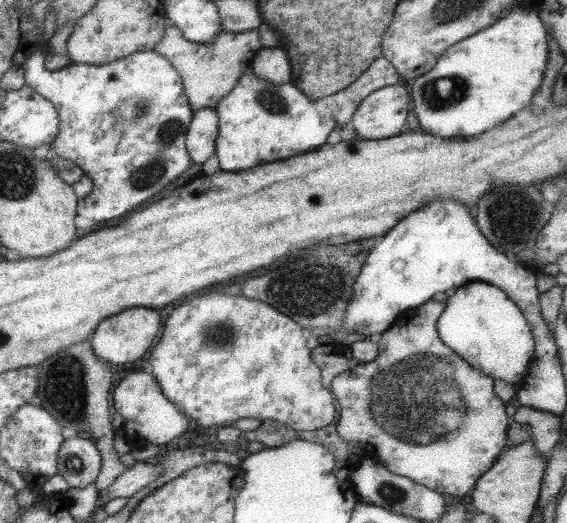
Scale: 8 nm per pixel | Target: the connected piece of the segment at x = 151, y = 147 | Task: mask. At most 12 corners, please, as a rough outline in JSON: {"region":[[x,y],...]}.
{"region":[[154,50],[47,70],[50,154],[95,183],[97,222],[159,192],[192,163],[194,110]]}

